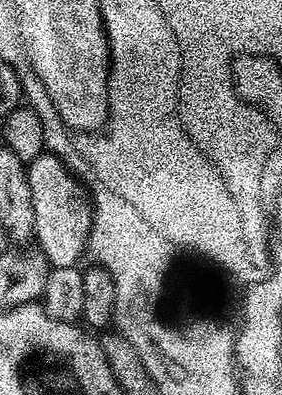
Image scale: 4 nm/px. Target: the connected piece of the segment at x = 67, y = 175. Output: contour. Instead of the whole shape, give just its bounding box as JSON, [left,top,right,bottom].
[26,155,93,268]

